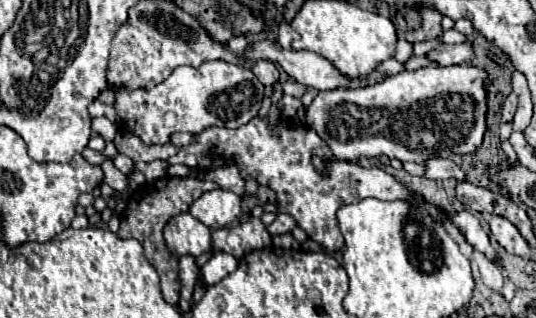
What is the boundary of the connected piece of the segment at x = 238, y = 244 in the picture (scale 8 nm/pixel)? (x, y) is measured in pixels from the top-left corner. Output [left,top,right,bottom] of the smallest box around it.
[212,217,272,259]

